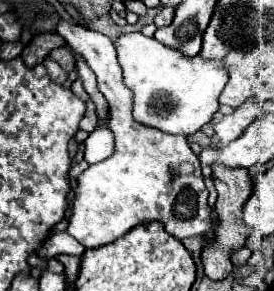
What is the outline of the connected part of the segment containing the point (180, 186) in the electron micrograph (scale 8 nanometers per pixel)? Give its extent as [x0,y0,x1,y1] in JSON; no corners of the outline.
[57,19,213,249]

